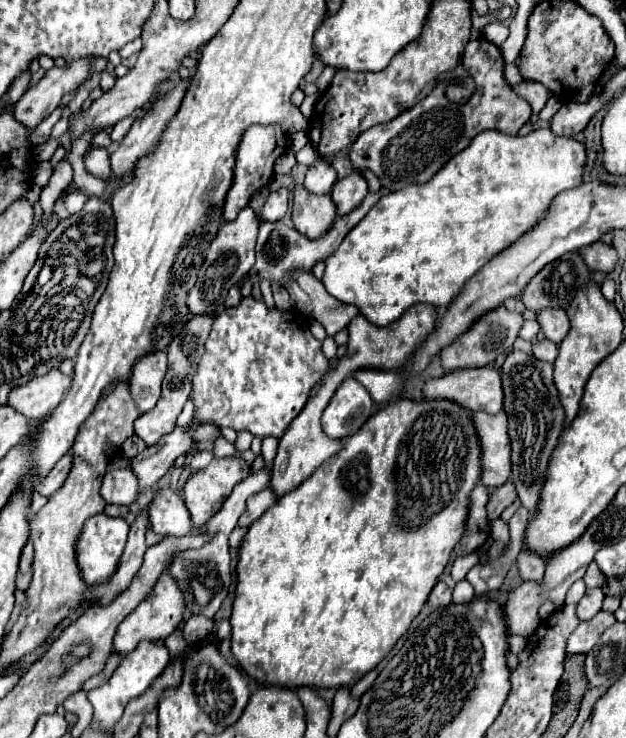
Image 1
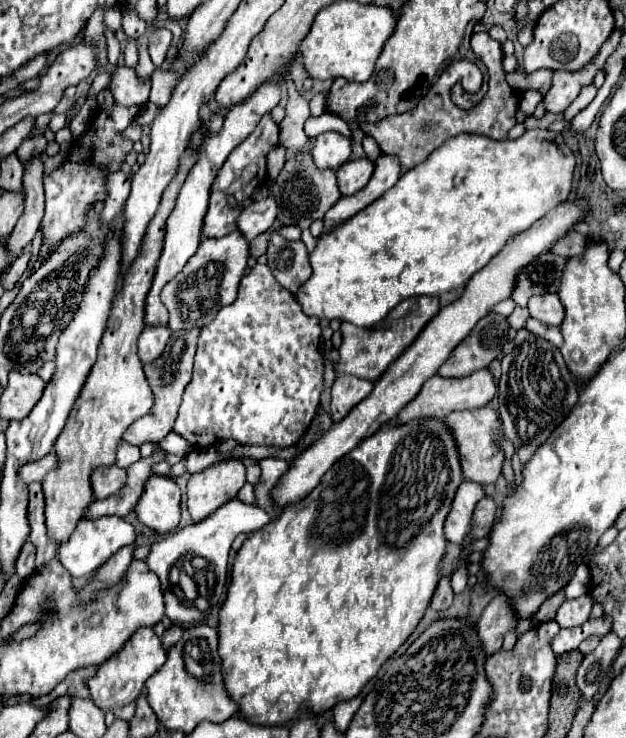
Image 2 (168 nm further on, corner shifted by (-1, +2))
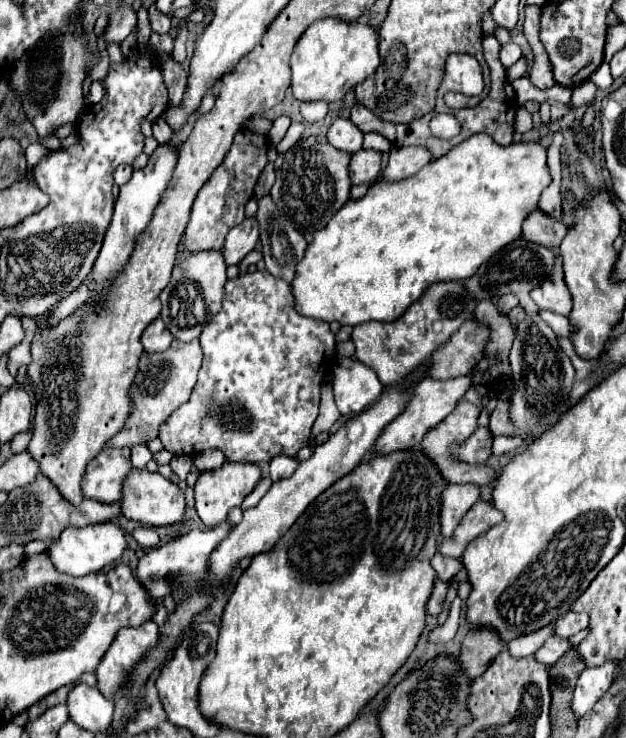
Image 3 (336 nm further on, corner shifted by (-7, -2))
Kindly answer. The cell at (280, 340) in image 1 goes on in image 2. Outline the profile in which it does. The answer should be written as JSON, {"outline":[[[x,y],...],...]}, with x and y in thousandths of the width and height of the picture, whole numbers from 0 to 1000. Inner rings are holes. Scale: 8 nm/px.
{"outline":[[[409,359],[383,381],[377,408],[323,443],[310,508],[291,535],[278,584],[310,606],[355,595],[447,608],[470,603],[511,549],[518,489],[508,467],[508,432],[482,424],[473,402],[438,378],[428,359]]]}

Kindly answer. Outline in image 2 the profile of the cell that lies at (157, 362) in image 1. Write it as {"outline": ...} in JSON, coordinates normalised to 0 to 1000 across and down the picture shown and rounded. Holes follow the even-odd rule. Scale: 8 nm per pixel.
{"outline":[[[233,443],[220,459],[220,481],[227,492],[243,492],[259,481],[272,457],[268,443]]]}

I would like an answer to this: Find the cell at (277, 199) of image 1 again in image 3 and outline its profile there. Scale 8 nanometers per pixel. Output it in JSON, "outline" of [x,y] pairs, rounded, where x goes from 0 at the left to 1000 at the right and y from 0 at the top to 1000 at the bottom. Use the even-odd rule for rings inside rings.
{"outline":[[[406,294],[390,297],[383,305],[371,308],[358,324],[358,335],[351,337],[358,354],[364,359],[377,359],[393,343],[406,337],[409,327],[412,327],[412,299]]]}

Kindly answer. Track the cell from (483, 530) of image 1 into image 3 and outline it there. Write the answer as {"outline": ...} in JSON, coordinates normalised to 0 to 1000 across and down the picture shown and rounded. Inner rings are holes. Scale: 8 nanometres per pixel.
{"outline":[[[716,657],[703,679],[703,711],[706,725],[719,728],[741,701],[741,695],[767,679],[767,663],[760,657]]]}

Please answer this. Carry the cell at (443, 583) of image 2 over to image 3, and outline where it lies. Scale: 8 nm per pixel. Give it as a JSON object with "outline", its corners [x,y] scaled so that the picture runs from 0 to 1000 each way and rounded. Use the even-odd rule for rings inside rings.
{"outline":[[[696,785],[693,787],[693,801],[687,804],[687,812],[684,812],[684,820],[681,820],[681,828],[687,831],[687,833],[700,833],[703,828],[706,828],[706,820],[709,820],[709,809],[712,809],[712,790],[709,787],[703,787],[703,785]]]}

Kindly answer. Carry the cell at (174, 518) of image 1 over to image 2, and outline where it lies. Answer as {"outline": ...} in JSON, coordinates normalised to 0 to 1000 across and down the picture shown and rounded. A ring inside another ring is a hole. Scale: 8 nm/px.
{"outline":[[[243,644],[217,684],[220,706],[252,722],[278,720],[288,709],[288,660],[278,649]]]}

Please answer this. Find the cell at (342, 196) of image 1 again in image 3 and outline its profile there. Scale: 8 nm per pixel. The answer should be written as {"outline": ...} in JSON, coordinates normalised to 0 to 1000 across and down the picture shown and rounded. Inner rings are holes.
{"outline":[[[575,202],[562,210],[559,218],[559,243],[562,251],[597,248],[610,229],[610,207],[597,202]]]}

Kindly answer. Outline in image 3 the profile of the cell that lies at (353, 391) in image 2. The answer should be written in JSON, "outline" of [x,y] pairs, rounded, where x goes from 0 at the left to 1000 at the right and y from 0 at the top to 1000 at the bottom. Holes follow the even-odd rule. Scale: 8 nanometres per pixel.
{"outline":[[[546,484],[534,497],[534,543],[550,565],[565,565],[588,549],[601,546],[610,533],[610,519],[591,497],[572,486]]]}

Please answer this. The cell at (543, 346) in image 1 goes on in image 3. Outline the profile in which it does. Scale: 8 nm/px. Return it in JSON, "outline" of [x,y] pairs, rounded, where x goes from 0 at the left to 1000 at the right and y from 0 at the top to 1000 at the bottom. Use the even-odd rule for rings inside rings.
{"outline":[[[863,421],[863,430],[882,443],[882,449],[885,449],[888,454],[907,454],[907,451],[911,451],[907,430],[901,430],[901,427],[888,427],[885,421]]]}

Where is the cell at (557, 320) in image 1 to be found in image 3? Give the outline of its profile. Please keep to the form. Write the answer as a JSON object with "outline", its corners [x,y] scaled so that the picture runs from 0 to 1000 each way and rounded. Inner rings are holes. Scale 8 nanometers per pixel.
{"outline":[[[888,343],[888,362],[882,364],[882,373],[850,394],[850,405],[863,419],[879,419],[895,427],[907,427],[914,419],[914,400],[901,383],[901,367],[898,367],[898,351]]]}

